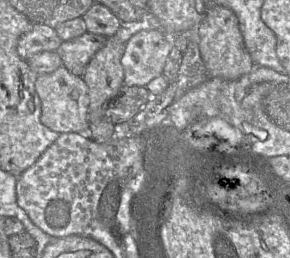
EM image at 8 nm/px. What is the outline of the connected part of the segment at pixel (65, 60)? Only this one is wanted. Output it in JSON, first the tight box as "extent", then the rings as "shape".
{"extent":[56,32,106,77],"shape":[[[85,32],[69,41],[63,41],[56,53],[62,65],[73,75],[82,77],[85,68],[94,54],[105,44],[106,38],[101,35]]]}

